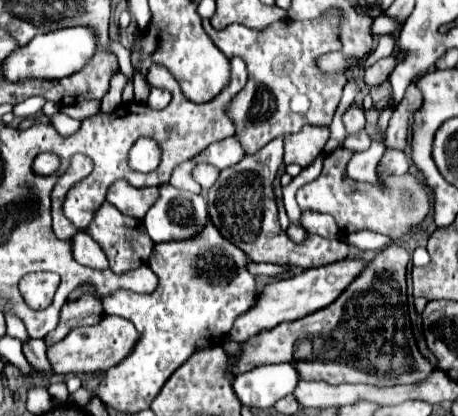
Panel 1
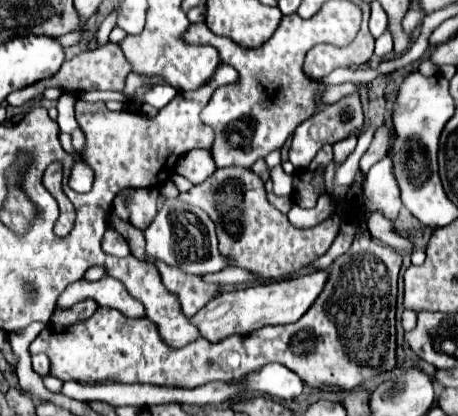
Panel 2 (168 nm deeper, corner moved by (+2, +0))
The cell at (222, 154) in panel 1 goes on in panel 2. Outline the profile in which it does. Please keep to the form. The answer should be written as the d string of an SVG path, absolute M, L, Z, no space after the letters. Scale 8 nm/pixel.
M193 149L175 167L175 173L187 177L193 185L205 181L215 171L215 161L211 149Z

